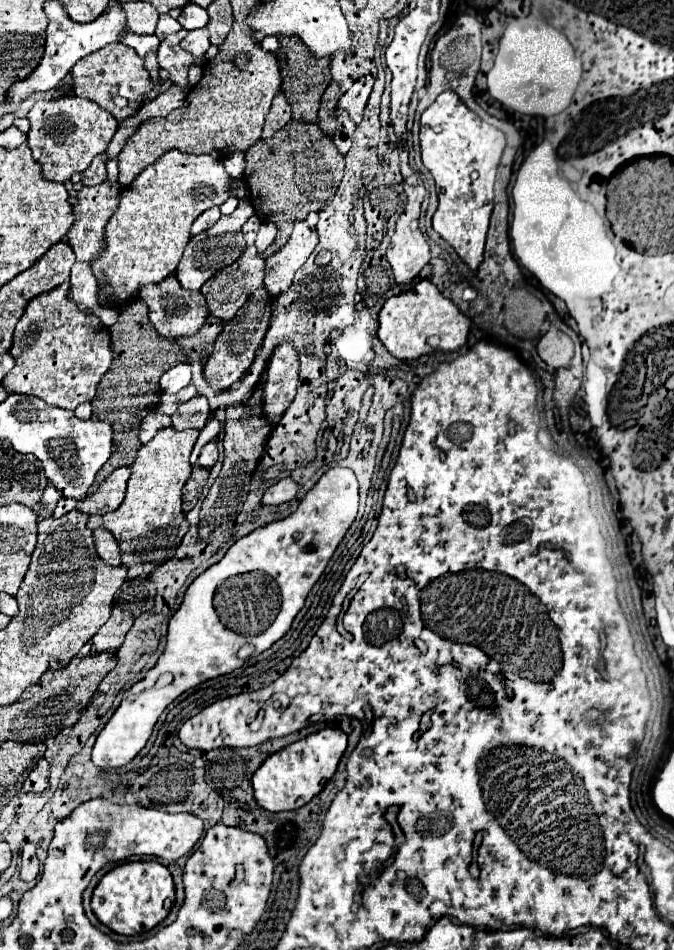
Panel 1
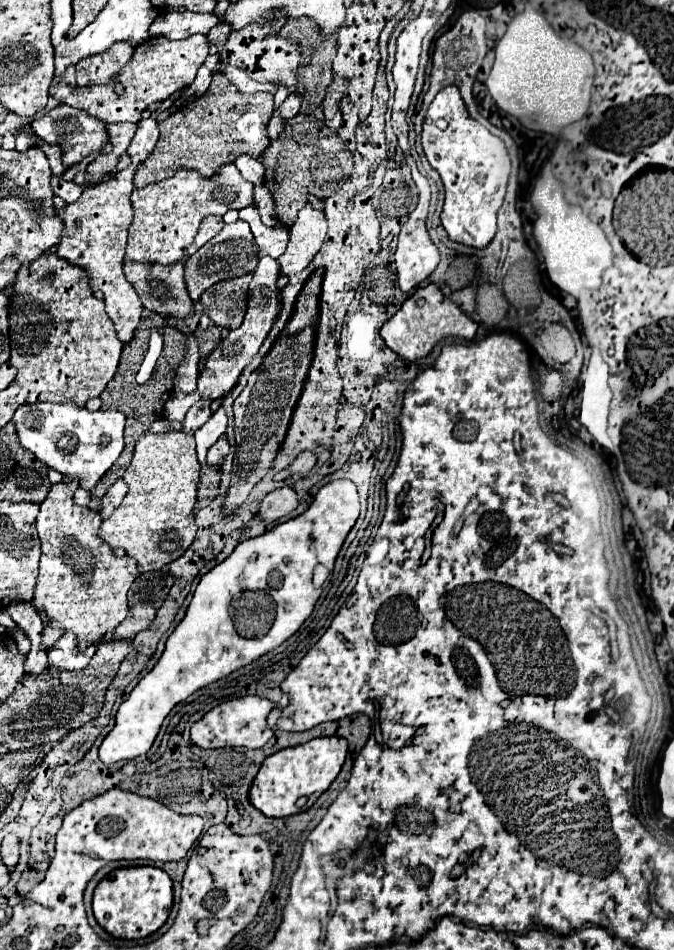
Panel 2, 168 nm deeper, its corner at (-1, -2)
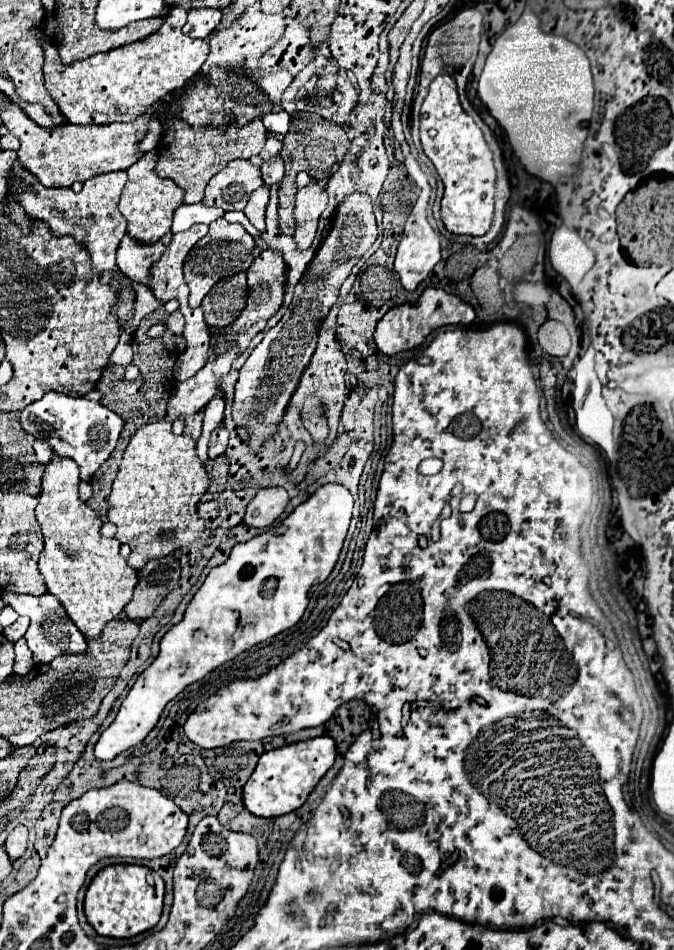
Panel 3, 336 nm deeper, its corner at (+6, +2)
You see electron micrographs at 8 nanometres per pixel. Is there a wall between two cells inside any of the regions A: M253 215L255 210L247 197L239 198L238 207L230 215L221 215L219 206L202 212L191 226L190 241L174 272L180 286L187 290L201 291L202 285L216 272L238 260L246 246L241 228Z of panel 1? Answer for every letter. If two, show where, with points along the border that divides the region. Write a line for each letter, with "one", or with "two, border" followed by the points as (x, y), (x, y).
A: two, border (220, 214), (219, 218), (209, 227), (202, 232), (191, 235)

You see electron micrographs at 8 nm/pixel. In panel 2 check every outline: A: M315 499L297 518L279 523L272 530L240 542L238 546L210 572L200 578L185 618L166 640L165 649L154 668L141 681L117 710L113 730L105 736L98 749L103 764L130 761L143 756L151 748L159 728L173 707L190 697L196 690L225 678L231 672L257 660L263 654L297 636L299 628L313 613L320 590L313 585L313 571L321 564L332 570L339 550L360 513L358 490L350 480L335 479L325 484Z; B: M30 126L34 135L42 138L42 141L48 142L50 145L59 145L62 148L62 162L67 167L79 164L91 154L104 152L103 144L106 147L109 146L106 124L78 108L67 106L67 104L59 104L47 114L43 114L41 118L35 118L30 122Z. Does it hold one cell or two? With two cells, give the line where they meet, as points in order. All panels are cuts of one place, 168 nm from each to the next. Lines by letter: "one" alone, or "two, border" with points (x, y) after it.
A: one
B: one

